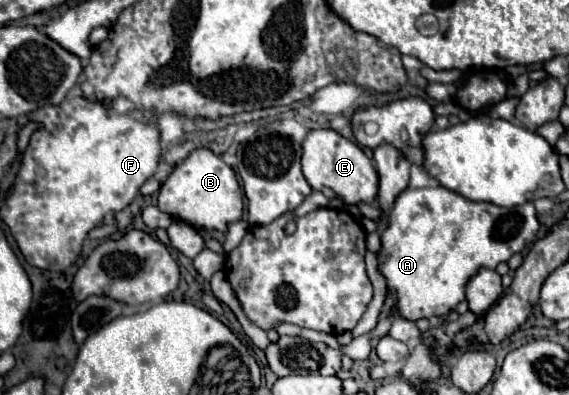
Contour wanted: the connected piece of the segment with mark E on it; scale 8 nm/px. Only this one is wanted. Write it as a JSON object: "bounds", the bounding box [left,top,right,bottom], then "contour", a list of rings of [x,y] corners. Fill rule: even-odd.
{"bounds":[302,130,378,204],"contour":[[[312,130],[302,144],[304,176],[314,190],[330,192],[328,198],[340,196],[346,204],[368,202],[372,204],[378,196],[378,172],[372,160],[350,140],[334,130]]]}

